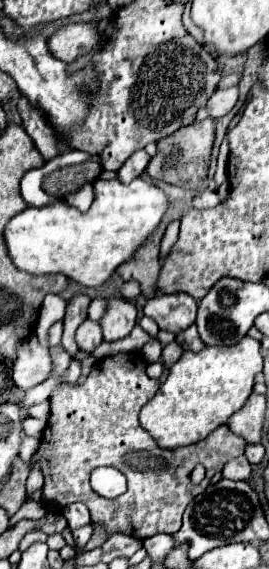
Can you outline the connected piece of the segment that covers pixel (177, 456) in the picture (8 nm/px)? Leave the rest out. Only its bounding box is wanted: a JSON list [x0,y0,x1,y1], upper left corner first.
[39,352,247,540]

